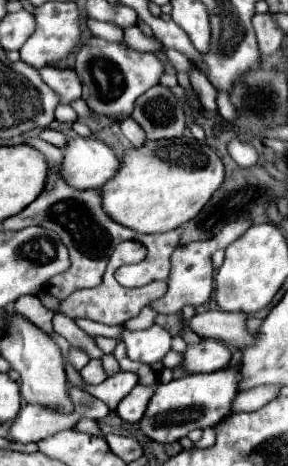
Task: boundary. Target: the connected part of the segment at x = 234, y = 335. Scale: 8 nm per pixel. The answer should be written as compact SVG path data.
M204 311L196 313L190 319L182 319L190 331L200 335L202 339L216 339L226 345L234 345L242 349L254 341L254 335L246 331L246 315L244 313L226 313L226 311Z

